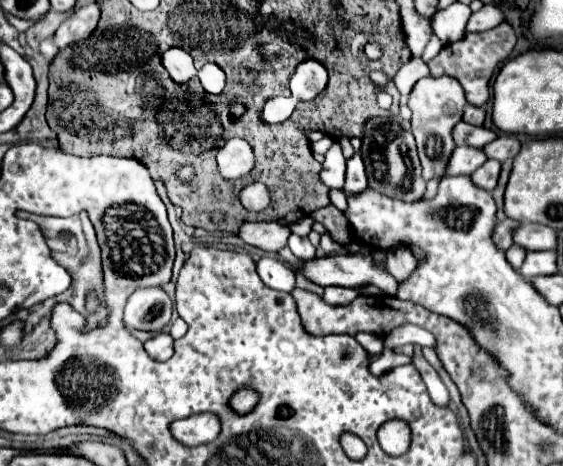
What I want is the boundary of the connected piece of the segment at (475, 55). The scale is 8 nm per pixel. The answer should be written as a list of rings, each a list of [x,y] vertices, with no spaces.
[[[501,23],[501,25],[497,25],[497,27],[493,27],[485,33],[483,31],[481,33],[469,33],[461,41],[445,45],[439,51],[439,55],[429,61],[429,69],[431,69],[433,75],[455,77],[465,89],[467,103],[475,105],[475,107],[483,107],[489,99],[489,79],[491,79],[497,63],[505,61],[511,55],[515,41],[517,41],[517,37],[515,37],[509,23]]]

